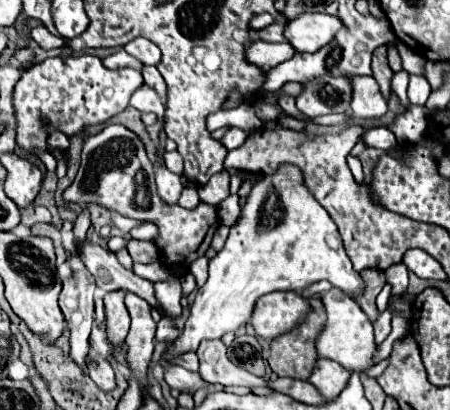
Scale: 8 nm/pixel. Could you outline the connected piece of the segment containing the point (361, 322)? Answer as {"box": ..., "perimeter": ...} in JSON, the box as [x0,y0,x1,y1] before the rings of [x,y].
{"box":[317,288,377,372],"perimeter":[[[331,288],[321,296],[325,308],[327,308],[327,322],[325,328],[317,340],[317,352],[321,358],[329,358],[345,366],[349,372],[365,372],[373,364],[373,356],[377,352],[377,342],[373,334],[373,324],[367,318],[367,314],[361,310],[361,306],[341,290]]]}

